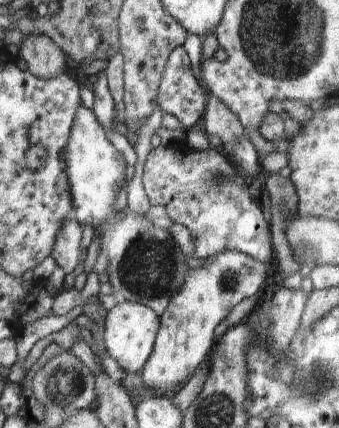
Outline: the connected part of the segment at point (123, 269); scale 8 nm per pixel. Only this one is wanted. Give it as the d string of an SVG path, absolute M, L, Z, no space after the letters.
M83 105L76 108L76 118L68 136L64 152L66 174L72 192L72 216L79 224L91 226L100 236L100 252L108 257L109 282L123 299L148 306L160 317L170 300L184 286L190 268L186 254L178 248L169 230L157 231L153 223L129 209L115 210L116 196L131 177L131 170L122 152L106 137L104 128L96 119L93 110Z

